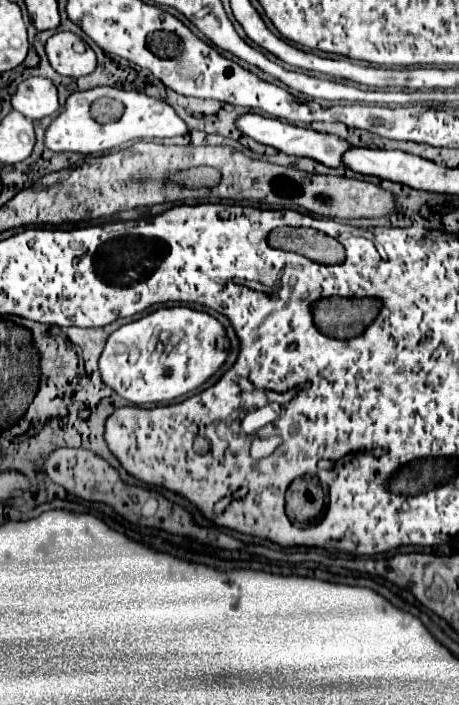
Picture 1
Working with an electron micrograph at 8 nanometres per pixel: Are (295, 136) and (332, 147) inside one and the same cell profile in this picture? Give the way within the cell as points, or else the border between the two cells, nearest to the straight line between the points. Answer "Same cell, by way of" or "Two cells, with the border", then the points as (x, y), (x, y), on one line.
Same cell, by way of (308, 137)

